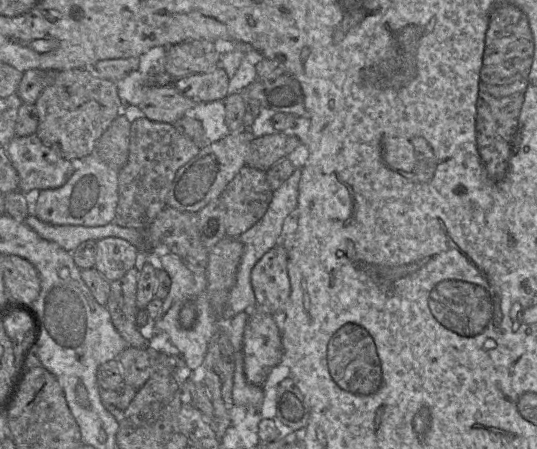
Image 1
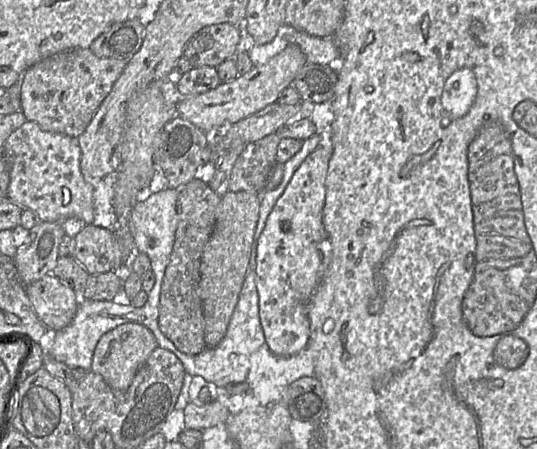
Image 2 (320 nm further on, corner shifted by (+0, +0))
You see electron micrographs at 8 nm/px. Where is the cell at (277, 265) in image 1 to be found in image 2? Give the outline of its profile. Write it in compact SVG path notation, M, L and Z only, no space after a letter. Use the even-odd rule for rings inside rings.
M325 139L302 162L268 216L258 241L255 281L259 296L259 317L266 343L278 356L301 353L309 343L308 304L324 272L319 243L329 240L323 224L323 208L332 154L331 140Z

